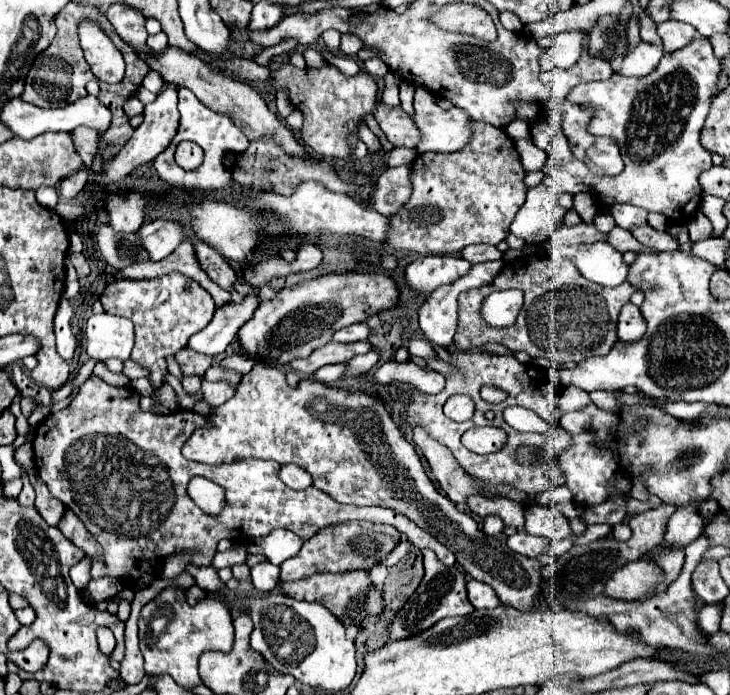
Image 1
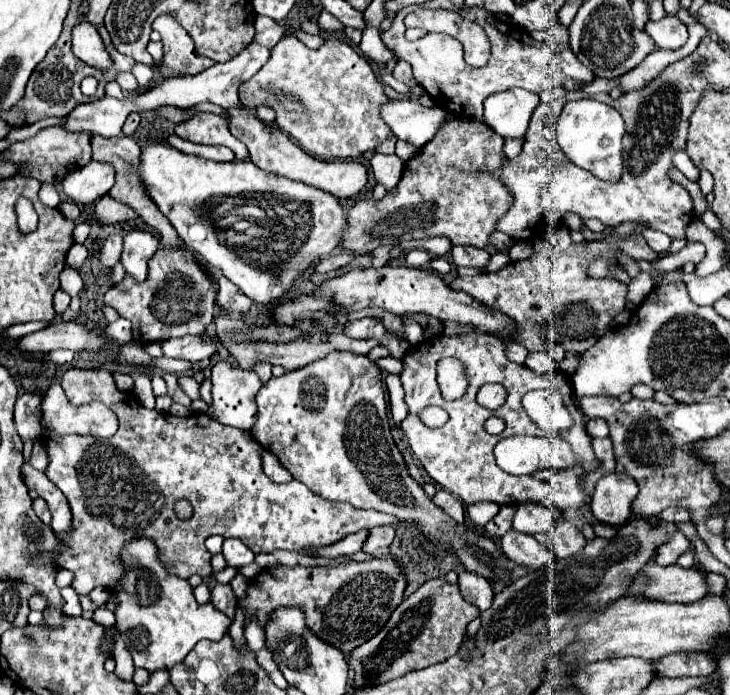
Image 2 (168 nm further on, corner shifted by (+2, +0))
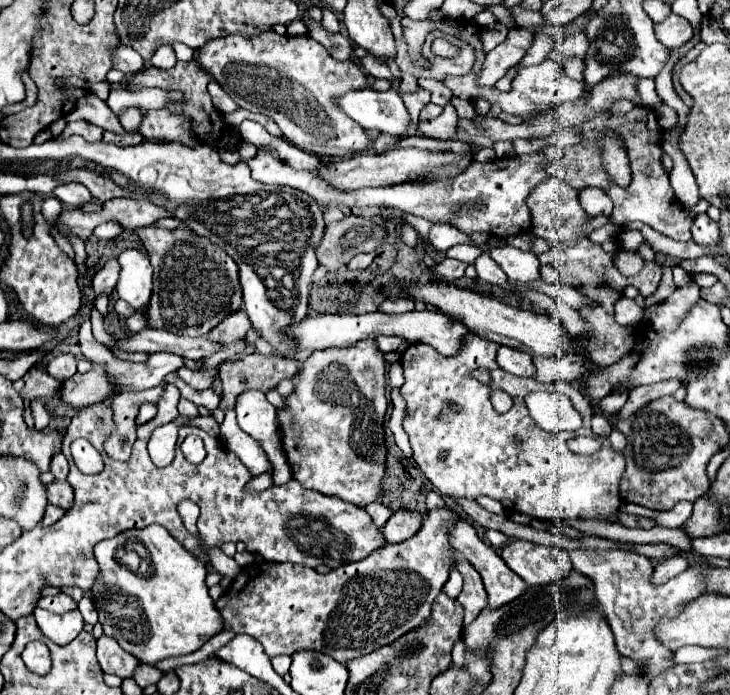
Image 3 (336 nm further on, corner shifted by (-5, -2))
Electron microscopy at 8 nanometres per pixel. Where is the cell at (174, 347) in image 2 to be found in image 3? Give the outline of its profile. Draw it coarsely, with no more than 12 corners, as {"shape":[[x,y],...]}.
{"shape":[[90,322],[78,330],[80,352],[100,364],[114,394],[158,386],[182,358],[150,354],[146,362],[118,360],[96,342]]}

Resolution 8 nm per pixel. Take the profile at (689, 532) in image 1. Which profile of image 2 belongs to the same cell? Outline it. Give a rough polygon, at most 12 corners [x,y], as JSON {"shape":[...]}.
{"shape":[[681,530],[657,548],[655,562],[677,562],[691,548]]}

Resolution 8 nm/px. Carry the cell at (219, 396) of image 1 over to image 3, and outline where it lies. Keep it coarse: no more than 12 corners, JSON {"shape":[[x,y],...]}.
{"shape":[[168,374],[166,382],[178,386],[180,394],[208,412],[218,408],[220,396],[212,388],[198,392],[184,380]]}

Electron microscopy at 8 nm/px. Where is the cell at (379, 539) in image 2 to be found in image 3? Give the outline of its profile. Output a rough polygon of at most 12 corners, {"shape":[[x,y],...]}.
{"shape":[[400,508],[384,526],[386,542],[404,542],[422,526],[420,512]]}

